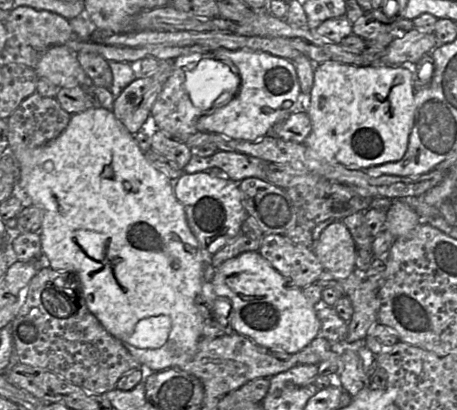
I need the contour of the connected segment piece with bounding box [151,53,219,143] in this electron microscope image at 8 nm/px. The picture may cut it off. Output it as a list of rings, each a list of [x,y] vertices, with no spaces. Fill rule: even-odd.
[[[191,53],[173,59],[171,75],[165,82],[151,109],[151,115],[157,127],[164,131],[166,135],[171,135],[174,139],[183,143],[188,137],[198,132],[196,128],[197,120],[202,116],[211,115],[216,110],[214,107],[207,110],[196,107],[184,88],[186,72],[193,69],[203,59],[219,60],[212,53]]]

